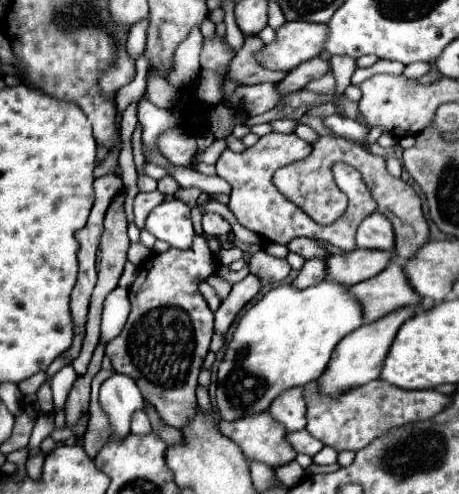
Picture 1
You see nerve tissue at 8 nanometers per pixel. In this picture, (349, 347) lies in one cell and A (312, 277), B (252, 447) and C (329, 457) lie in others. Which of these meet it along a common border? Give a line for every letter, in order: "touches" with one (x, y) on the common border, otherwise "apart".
A: apart
B: apart
C: apart

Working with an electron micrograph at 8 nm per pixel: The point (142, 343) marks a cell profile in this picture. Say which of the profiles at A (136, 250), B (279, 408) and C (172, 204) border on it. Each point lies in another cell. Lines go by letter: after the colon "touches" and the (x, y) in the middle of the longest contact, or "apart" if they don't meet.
A: touches (145, 259)
B: apart
C: touches (184, 249)

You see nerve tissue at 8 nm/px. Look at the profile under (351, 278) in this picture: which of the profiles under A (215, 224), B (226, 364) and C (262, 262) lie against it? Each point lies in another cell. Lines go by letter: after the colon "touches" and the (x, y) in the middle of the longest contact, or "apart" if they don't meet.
A: apart
B: touches (337, 282)
C: apart

